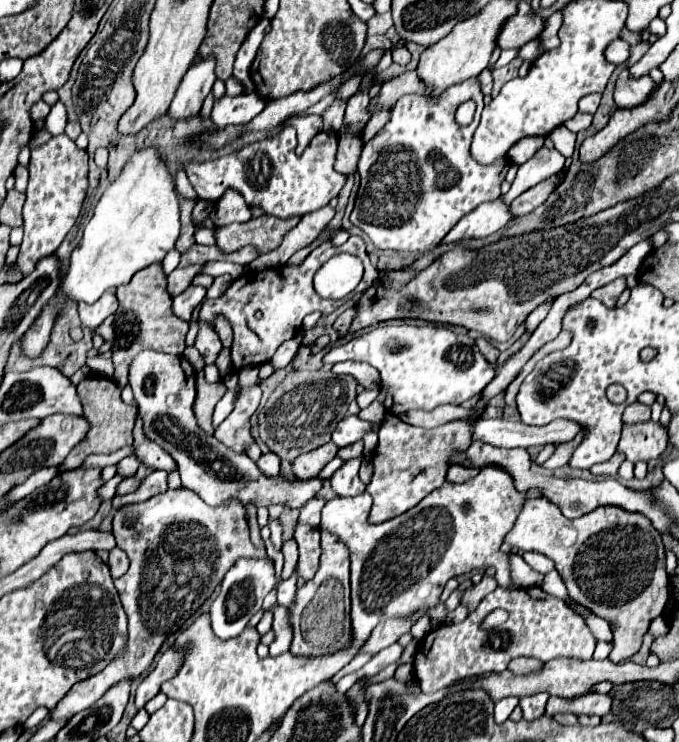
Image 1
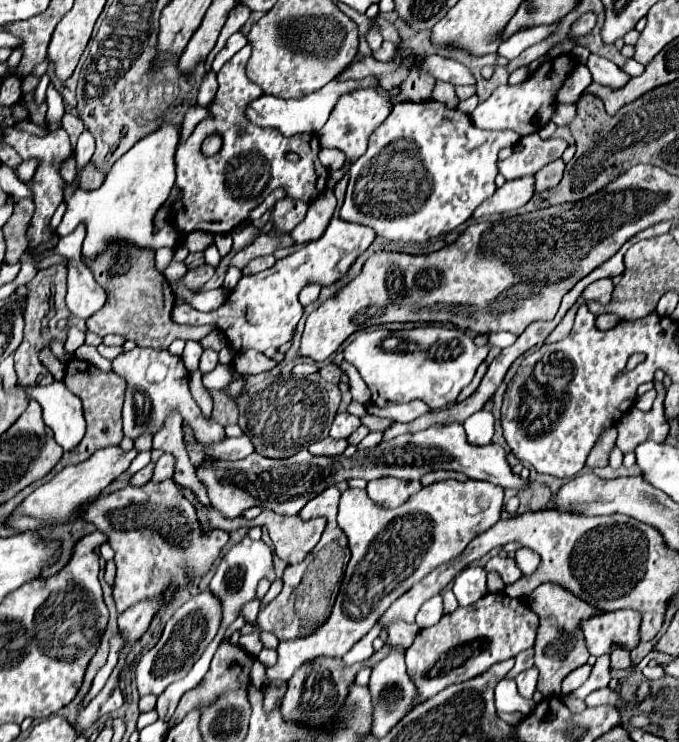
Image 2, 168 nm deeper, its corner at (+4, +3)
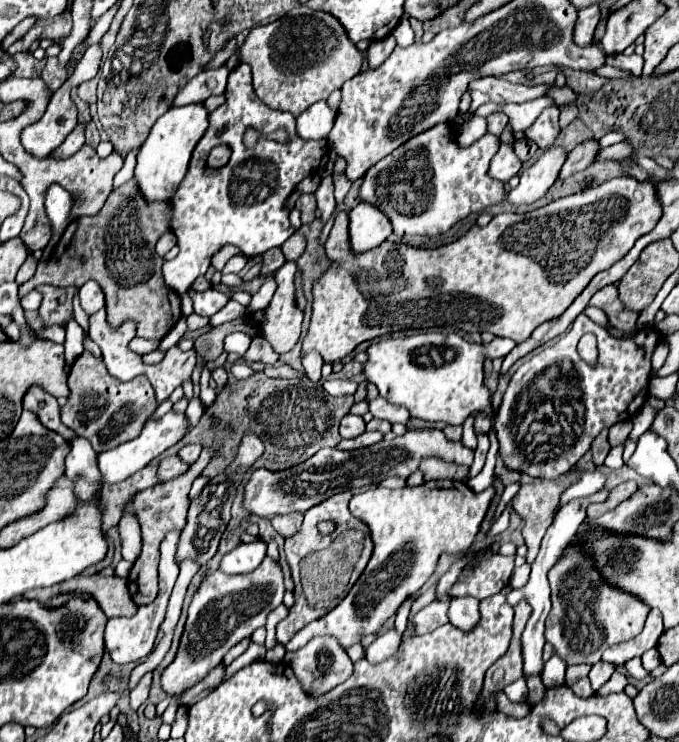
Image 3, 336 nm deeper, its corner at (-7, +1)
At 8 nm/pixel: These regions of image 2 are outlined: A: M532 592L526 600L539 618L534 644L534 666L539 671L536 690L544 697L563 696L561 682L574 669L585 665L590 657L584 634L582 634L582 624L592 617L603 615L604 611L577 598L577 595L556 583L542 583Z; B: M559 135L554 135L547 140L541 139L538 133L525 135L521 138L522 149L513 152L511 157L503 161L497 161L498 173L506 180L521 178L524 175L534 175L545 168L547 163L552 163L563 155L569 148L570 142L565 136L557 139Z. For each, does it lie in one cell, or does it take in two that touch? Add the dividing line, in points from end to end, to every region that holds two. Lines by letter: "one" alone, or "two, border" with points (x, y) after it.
A: one
B: one

